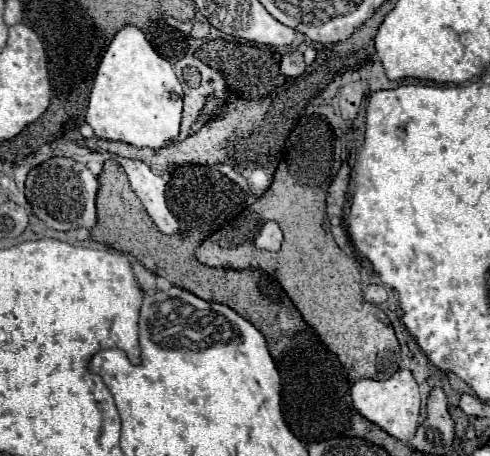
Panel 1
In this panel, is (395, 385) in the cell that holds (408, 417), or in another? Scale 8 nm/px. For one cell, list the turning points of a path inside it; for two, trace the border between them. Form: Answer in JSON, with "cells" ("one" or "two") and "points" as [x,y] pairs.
{"cells":"one","points":[[400,401]]}

